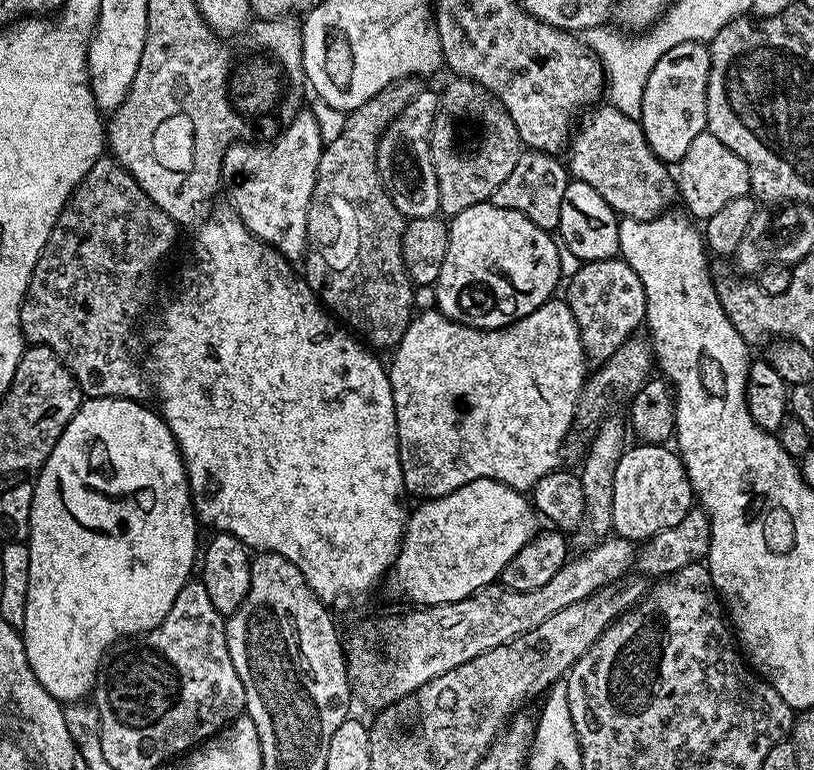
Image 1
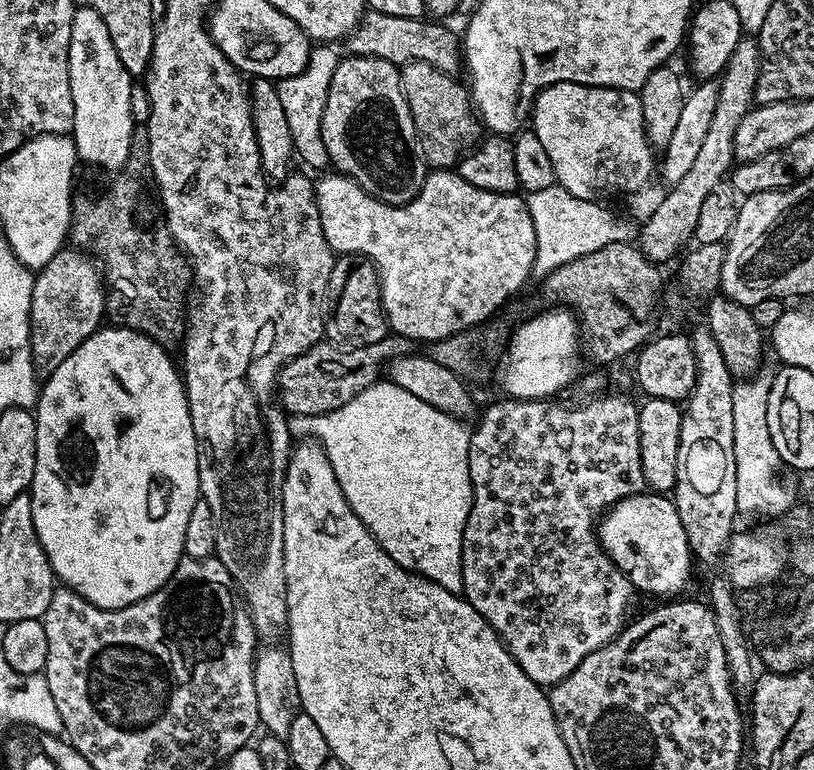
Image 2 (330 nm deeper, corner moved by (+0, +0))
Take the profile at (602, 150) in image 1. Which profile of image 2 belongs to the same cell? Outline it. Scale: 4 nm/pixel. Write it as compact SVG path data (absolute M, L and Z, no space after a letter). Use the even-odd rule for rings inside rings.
M365 11L360 25L346 37L347 51L353 56L382 58L397 66L410 63L411 60L425 60L439 72L459 73L462 68L462 40L447 28L447 23L432 18L394 18L394 14L382 14Z

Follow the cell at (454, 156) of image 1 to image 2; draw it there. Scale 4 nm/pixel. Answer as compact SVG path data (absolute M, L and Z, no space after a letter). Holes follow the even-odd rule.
M411 60L400 68L400 87L414 118L420 153L433 169L448 170L462 153L481 139L482 124L473 107L469 89L456 81L455 75L439 72L425 60Z

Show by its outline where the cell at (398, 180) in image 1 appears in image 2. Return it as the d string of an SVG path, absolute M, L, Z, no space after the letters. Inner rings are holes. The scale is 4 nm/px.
M345 55L330 81L321 136L331 167L358 182L374 198L387 204L408 204L422 190L430 168L420 153L397 65L382 58Z

